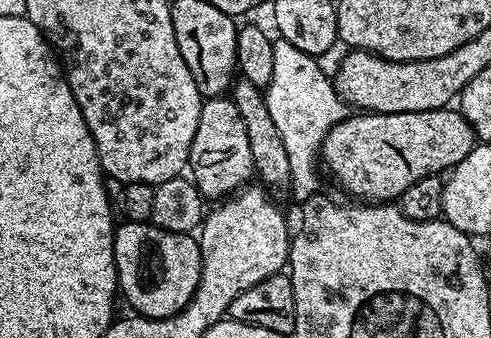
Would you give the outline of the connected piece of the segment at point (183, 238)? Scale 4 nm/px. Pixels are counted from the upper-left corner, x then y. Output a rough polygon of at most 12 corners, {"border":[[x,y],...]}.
{"border":[[123,220],[121,296],[139,317],[176,315],[200,283],[188,233]]}

